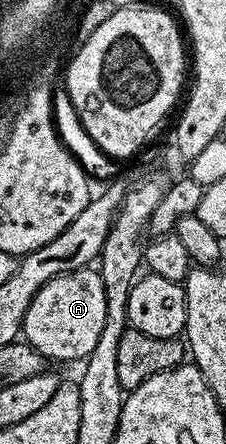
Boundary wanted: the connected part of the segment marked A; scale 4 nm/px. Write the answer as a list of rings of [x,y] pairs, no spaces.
[[[87,267],[60,274],[44,283],[23,317],[21,336],[40,355],[54,361],[78,361],[89,357],[100,331],[104,331],[104,283],[97,268]]]

